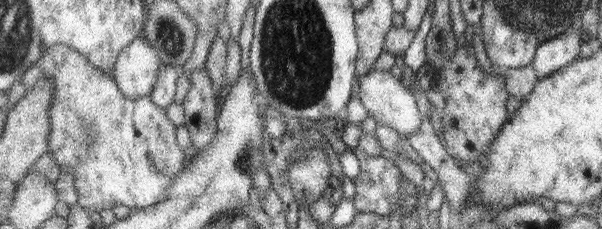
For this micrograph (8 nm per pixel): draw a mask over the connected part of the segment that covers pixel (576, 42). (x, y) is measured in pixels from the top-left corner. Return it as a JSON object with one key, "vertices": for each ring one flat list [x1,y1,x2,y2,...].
{"vertices":[[570,29,563,36,541,43,533,63,540,80,554,75,559,69,579,59,585,38,583,30]]}

